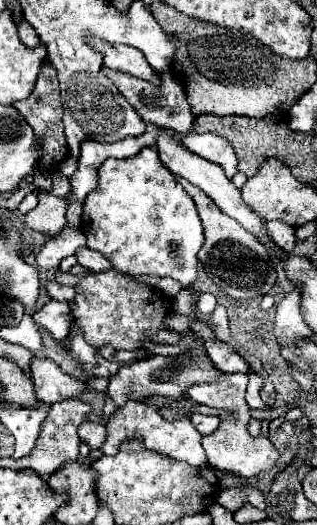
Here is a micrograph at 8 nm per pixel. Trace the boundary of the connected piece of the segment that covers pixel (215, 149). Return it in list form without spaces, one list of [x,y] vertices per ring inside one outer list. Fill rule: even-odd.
[[[191,131],[189,135],[183,137],[181,145],[187,151],[191,151],[191,153],[207,159],[207,161],[213,161],[213,163],[221,165],[229,179],[233,179],[233,175],[237,173],[235,151],[233,151],[233,147],[231,147],[231,143],[227,139],[223,139],[223,137],[215,135],[215,133],[199,135],[199,133]]]

